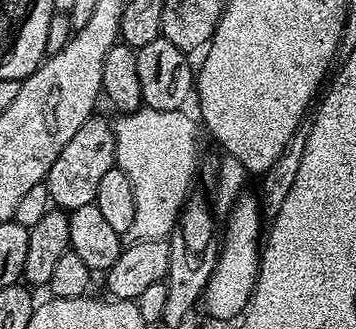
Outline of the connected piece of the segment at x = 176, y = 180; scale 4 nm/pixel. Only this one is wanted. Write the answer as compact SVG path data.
M141 108L119 115L120 119L112 122L112 130L116 134L116 166L130 180L130 188L134 188L134 224L130 224L128 234L136 236L137 241L167 239L176 226L176 221L184 203L190 197L188 189L196 178L196 161L200 158L200 138L196 135L198 122L187 114L187 109L149 110Z

